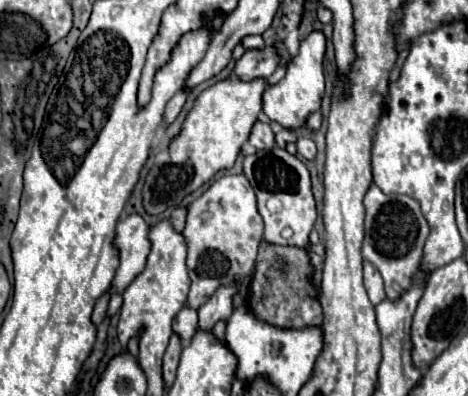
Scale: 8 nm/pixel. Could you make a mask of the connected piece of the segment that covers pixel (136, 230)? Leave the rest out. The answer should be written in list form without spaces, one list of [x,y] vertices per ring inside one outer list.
[[[132,213],[126,219],[122,217],[118,221],[114,245],[120,251],[120,267],[112,281],[114,293],[122,293],[132,283],[132,279],[144,271],[152,247],[148,233],[150,227],[138,213]]]

